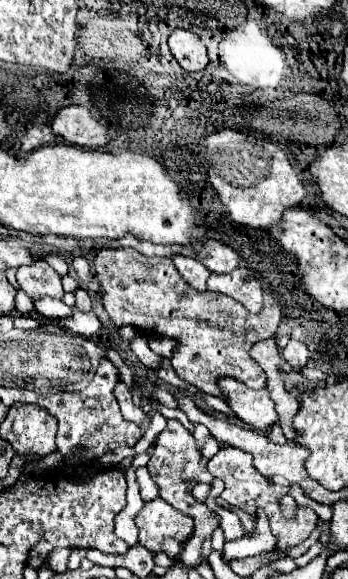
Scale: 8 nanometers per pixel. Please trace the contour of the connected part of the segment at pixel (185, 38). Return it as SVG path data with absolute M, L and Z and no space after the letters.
M174 30L168 38L168 46L178 64L188 72L198 72L206 68L208 54L204 42L190 30Z

